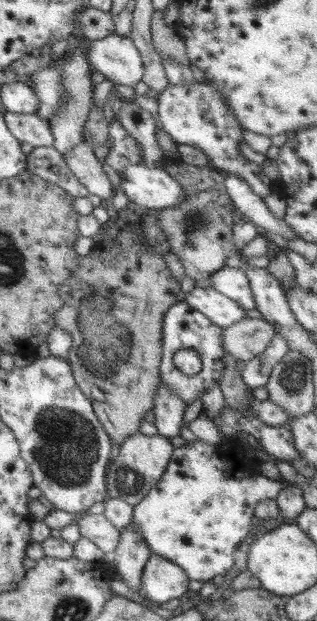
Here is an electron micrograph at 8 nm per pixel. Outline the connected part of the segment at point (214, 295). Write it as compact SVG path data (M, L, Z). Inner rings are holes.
M194 286L186 292L183 302L202 312L213 324L225 329L246 317L245 309L215 288Z

